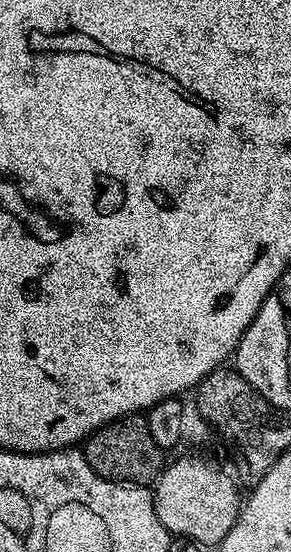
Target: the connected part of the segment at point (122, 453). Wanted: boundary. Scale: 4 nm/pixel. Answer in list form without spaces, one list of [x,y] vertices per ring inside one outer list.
[[[143,413],[128,414],[124,418],[107,422],[88,435],[82,449],[90,468],[109,482],[152,484],[166,465],[166,451],[154,441],[150,424]]]

